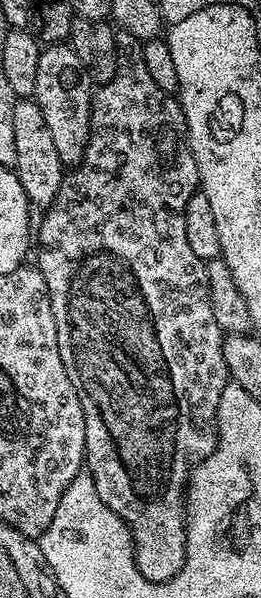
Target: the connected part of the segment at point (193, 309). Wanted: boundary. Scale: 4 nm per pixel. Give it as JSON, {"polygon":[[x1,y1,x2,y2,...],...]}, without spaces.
{"polygon":[[118,29,116,35,117,49,121,57,117,75,107,85,96,87,93,96,93,125,85,149,85,160,66,173,59,188,59,196,55,196,53,203,42,213,45,215,41,218,41,227,38,230,36,227,35,230,35,265,47,284,51,312,55,316,59,356,63,356,63,368,67,368,67,376,71,376,71,384,83,408,85,466,88,474,95,480,95,492,99,492,99,500,103,500,103,504,107,504,107,508,111,508,115,516,119,516,128,524,133,537,135,564,139,572,152,582,166,582,174,578,185,563,185,491,189,475,195,467,207,460,211,452,215,452,219,400,223,396,223,388,231,379,227,360,223,360,223,332,211,312,205,263,199,256,195,256,195,252,191,252,187,245,185,209,187,200,191,200,191,196,198,193,201,177,195,164,195,156,189,151,181,104,174,95,163,92,163,88,159,88,159,84,151,80,141,59,138,38,122,29]]}

